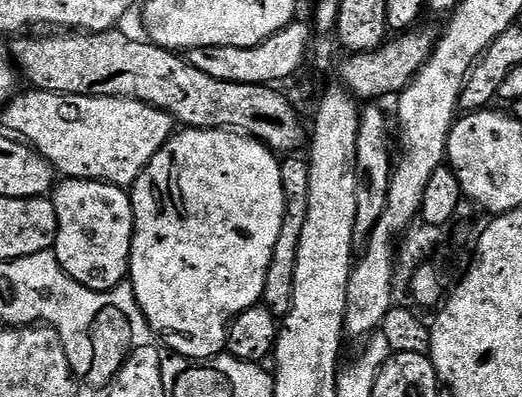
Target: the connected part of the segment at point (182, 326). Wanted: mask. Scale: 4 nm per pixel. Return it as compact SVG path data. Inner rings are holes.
M192 127L180 130L160 151L151 164L141 173L141 177L130 188L131 204L135 210L135 236L131 246L131 270L129 282L139 302L139 308L147 319L147 324L157 332L158 338L172 351L184 355L186 359L200 361L224 354L227 345L228 328L236 315L256 306L263 298L265 277L269 273L269 261L273 261L273 249L281 233L285 213L285 193L281 185L281 159L270 147L259 139L240 133L235 129L222 127Z

